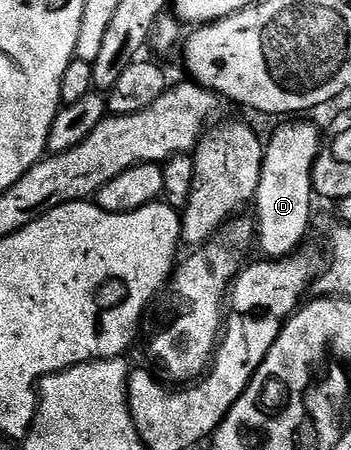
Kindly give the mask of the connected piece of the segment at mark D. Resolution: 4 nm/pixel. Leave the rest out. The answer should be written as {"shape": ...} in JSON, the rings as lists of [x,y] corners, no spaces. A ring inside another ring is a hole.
{"shape":[[[285,121],[265,143],[263,169],[259,173],[259,189],[255,200],[255,243],[261,246],[261,255],[281,259],[292,255],[306,242],[309,218],[313,215],[313,165],[321,152],[322,132],[313,123]]]}

